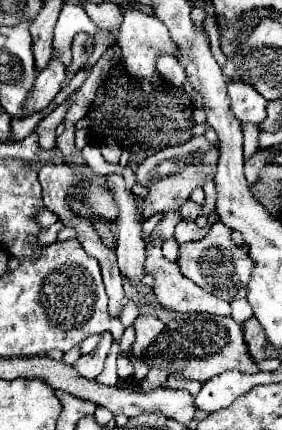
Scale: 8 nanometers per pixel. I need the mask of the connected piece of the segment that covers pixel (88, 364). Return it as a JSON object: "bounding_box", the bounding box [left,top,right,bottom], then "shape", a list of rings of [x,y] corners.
{"bounding_box":[73,333,113,379],"shape":[[[105,333],[103,339],[99,341],[97,349],[95,349],[93,353],[89,353],[89,355],[79,357],[73,367],[75,367],[85,379],[95,379],[95,377],[103,371],[103,363],[105,363],[105,357],[107,357],[107,353],[109,353],[111,341],[113,341],[111,333]]]}

